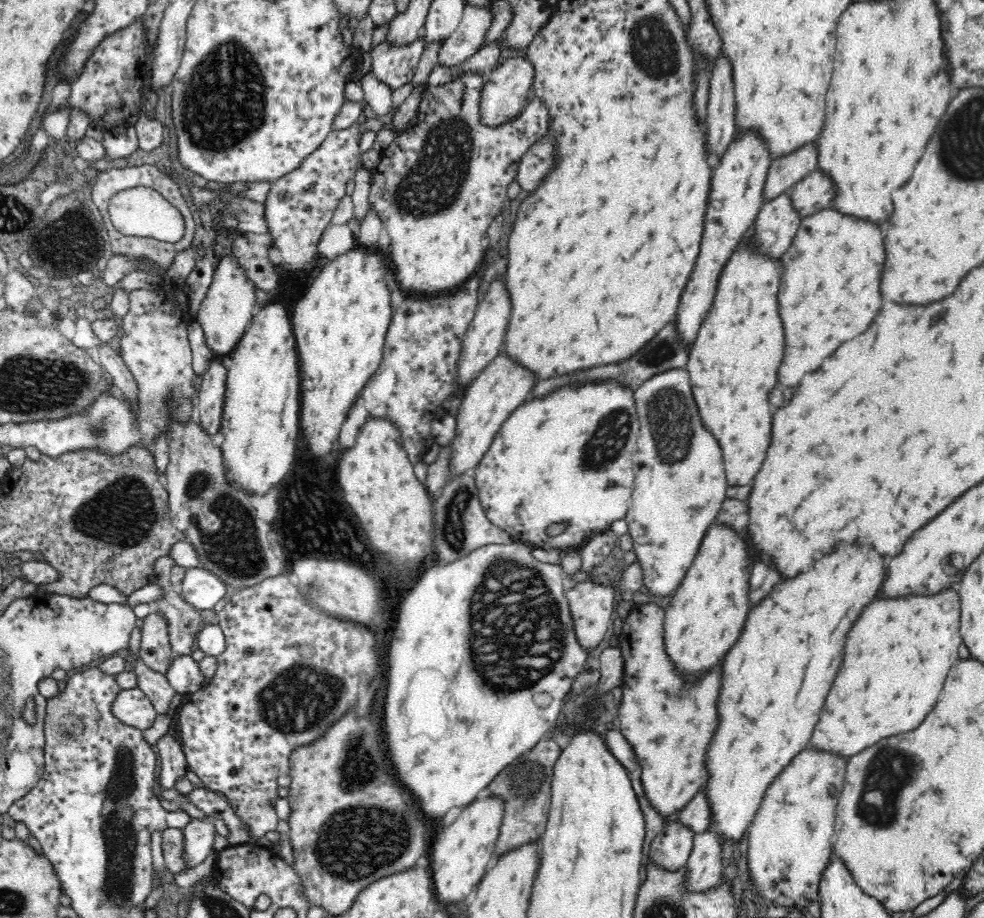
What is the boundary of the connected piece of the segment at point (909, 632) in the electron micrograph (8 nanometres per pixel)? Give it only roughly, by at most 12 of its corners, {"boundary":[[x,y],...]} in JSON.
{"boundary":[[956,587],[882,598],[848,634],[810,747],[916,730],[962,639]]}

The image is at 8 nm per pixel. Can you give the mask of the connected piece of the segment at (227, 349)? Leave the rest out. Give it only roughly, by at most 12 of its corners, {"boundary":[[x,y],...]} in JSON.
{"boundary":[[222,256],[196,320],[222,359],[250,325],[256,285]]}

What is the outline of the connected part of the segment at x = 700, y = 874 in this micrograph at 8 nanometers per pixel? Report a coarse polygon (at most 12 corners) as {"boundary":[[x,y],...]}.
{"boundary":[[695,834],[685,888],[706,892],[721,882],[722,838]]}

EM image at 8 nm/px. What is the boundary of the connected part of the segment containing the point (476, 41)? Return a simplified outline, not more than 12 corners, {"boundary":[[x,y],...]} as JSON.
{"boundary":[[467,4],[443,40],[438,64],[468,60],[493,20],[491,7]]}

